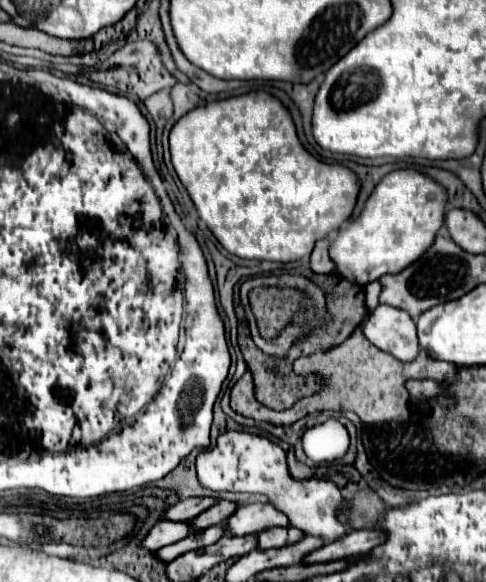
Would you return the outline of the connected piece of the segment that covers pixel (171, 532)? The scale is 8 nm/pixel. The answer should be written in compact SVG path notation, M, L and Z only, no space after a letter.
M163 519L143 539L143 547L151 549L151 551L157 551L157 549L161 549L165 545L181 541L183 537L187 537L191 533L193 533L193 527L191 527L189 521L169 521L169 519Z

